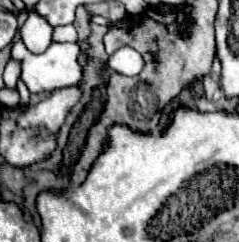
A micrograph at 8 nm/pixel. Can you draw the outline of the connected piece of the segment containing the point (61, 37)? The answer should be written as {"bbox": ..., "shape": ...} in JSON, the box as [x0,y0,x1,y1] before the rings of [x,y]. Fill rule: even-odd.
{"bbox":[53,25,77,43],"shape":[[[63,25],[53,29],[53,41],[55,43],[77,43],[77,31],[73,25]]]}

